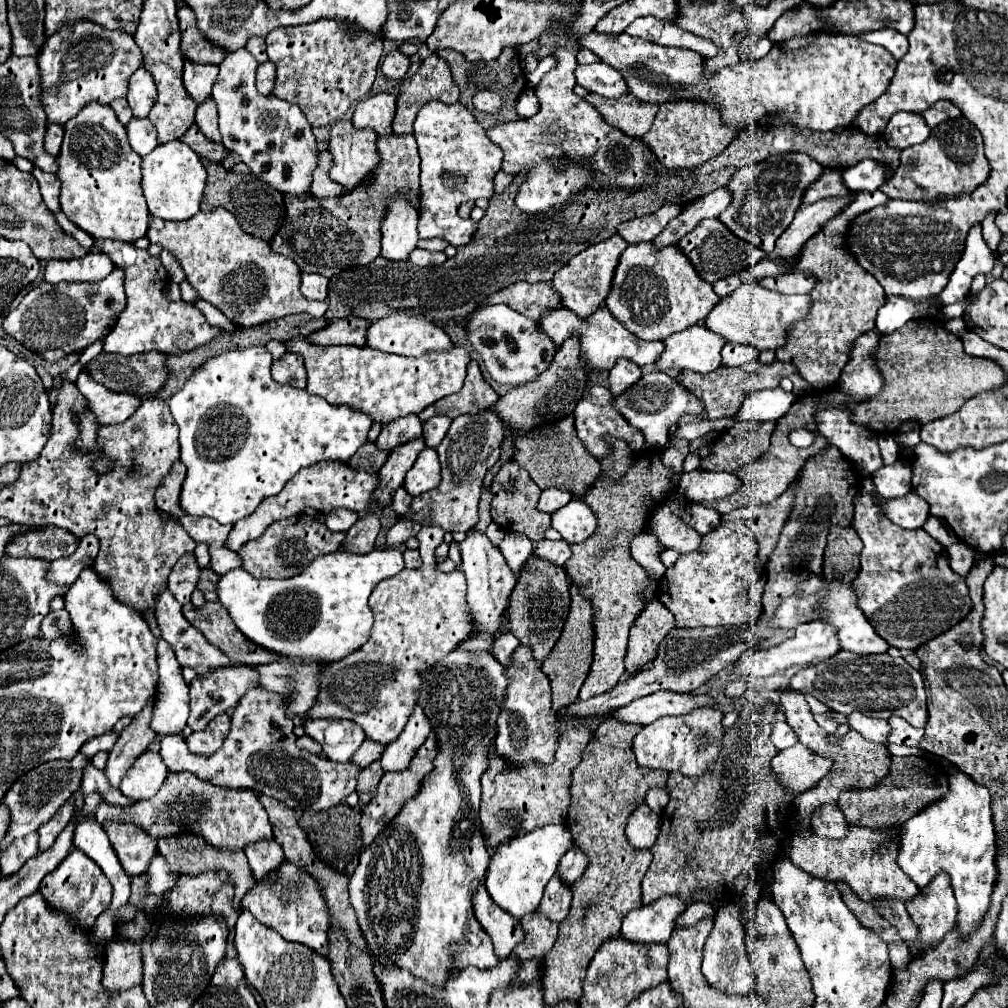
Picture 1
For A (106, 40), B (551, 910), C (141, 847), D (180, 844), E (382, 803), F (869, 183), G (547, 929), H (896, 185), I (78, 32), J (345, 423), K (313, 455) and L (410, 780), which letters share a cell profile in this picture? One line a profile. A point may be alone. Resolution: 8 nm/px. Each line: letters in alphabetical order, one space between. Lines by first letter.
A I
B
C
D
E L
F
G
H
J K

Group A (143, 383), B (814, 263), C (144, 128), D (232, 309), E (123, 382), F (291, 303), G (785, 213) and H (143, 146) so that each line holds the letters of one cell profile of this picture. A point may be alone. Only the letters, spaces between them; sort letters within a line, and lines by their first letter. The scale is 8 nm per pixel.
A E
B
C H
D F
G

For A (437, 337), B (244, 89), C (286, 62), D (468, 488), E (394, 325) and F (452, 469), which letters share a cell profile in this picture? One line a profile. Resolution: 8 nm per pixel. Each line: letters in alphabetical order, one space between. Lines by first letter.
A E
B
C
D F

